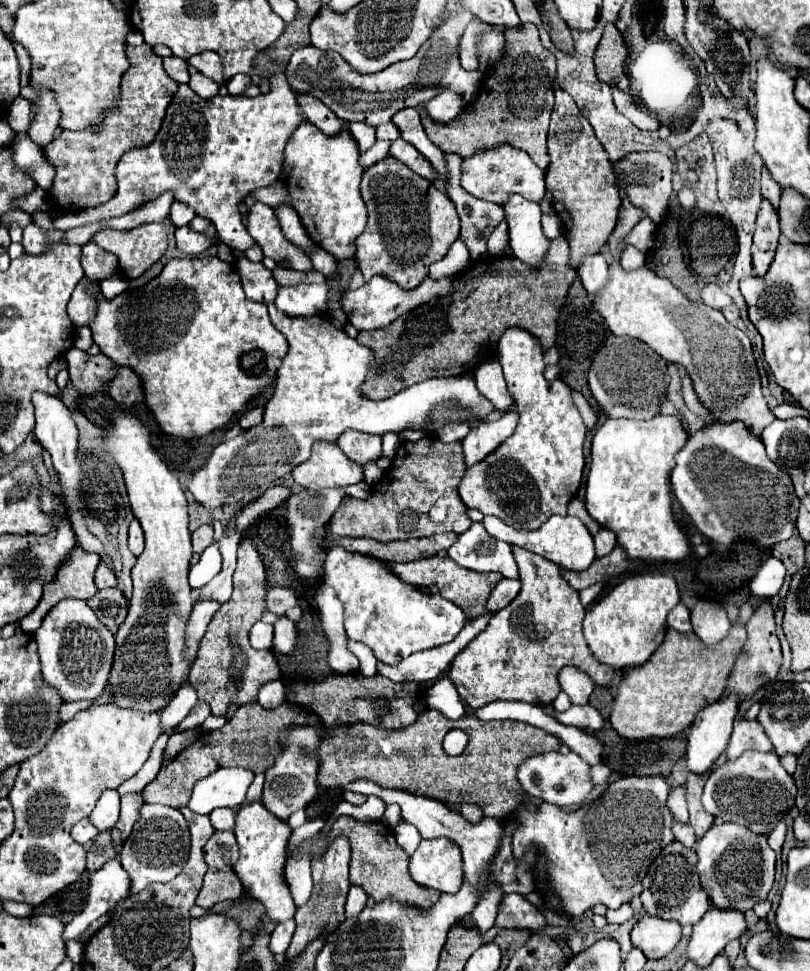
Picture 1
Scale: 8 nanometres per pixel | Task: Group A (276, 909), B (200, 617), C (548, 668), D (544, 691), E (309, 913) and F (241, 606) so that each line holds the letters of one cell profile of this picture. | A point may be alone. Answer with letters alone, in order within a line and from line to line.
A
B
C D
E
F

